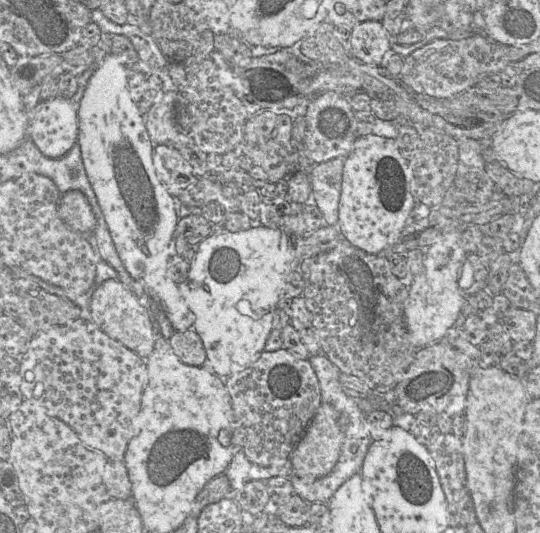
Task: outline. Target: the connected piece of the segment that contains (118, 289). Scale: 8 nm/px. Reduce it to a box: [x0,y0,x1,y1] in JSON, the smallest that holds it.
[90,280,155,360]

